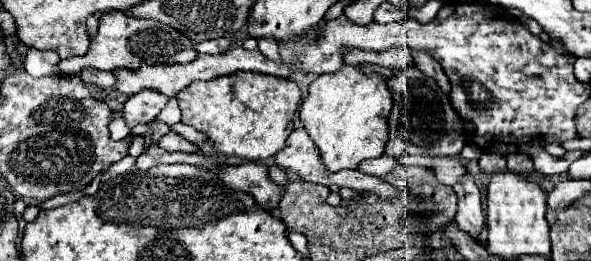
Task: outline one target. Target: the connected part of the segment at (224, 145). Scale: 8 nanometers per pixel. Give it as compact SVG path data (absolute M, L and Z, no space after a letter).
M236 71L234 75L226 75L222 79L212 79L206 83L194 81L184 91L178 91L176 99L182 111L182 123L198 131L206 131L210 141L224 155L238 155L242 159L268 159L286 145L288 135L294 131L294 113L298 109L302 93L298 85L290 79L264 75L264 73Z

